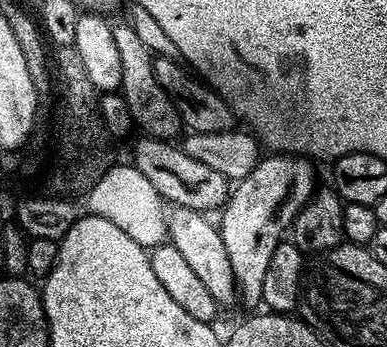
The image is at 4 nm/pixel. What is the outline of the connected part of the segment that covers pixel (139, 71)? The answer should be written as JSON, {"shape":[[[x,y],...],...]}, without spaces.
{"shape":[[[116,22],[113,26],[113,38],[117,45],[119,56],[121,56],[121,81],[123,86],[121,94],[127,102],[132,120],[140,127],[144,136],[152,139],[174,140],[175,134],[181,131],[181,120],[179,110],[174,101],[161,89],[161,85],[155,76],[155,59],[151,51],[133,33],[130,22]]]}

